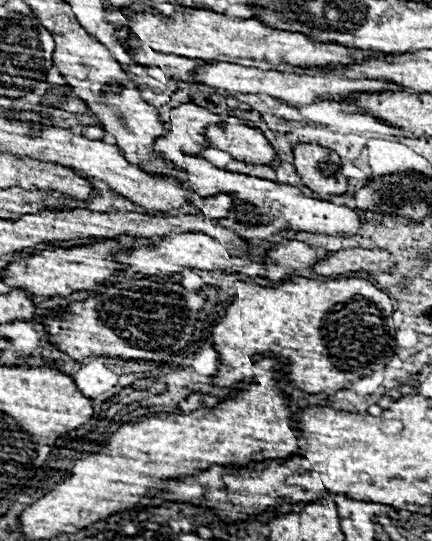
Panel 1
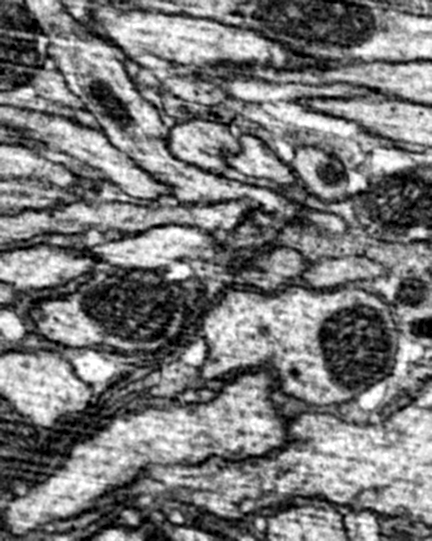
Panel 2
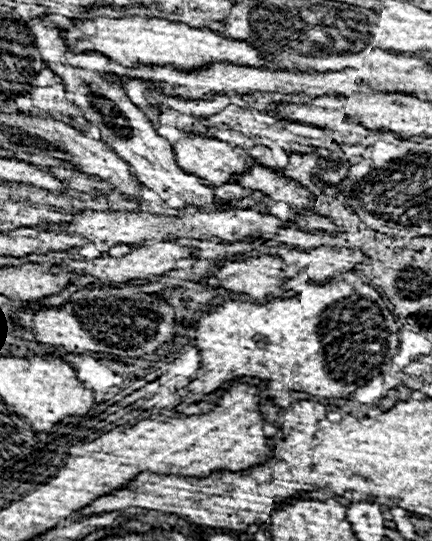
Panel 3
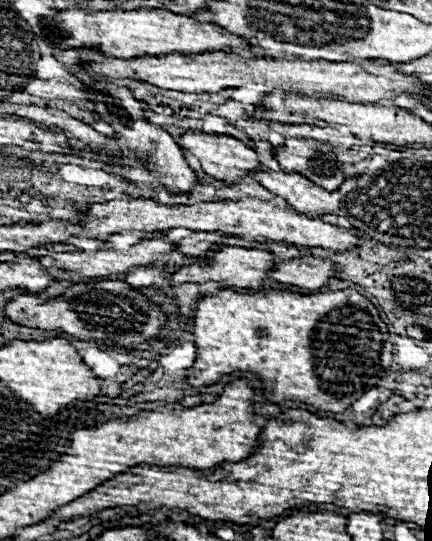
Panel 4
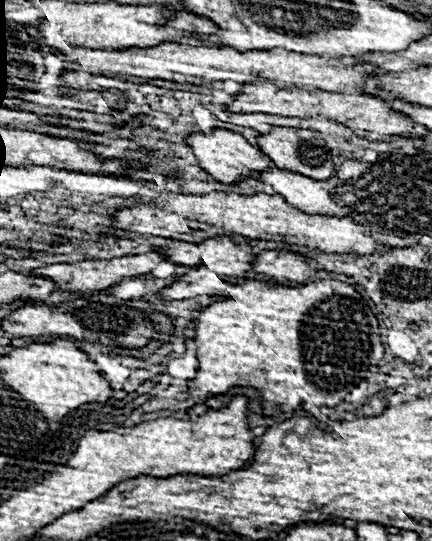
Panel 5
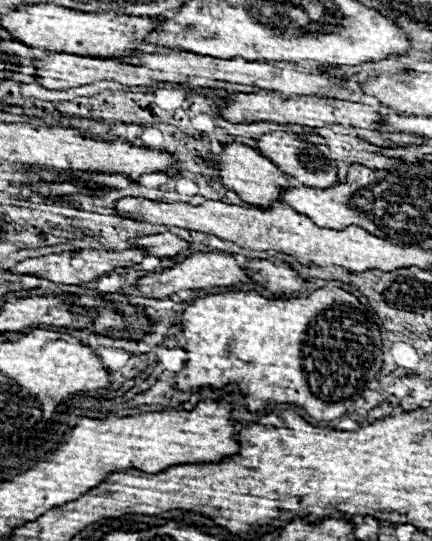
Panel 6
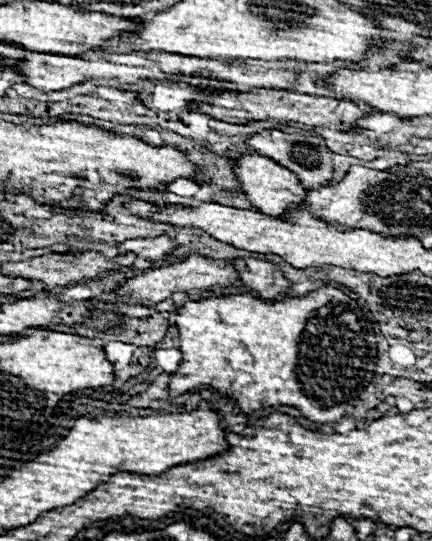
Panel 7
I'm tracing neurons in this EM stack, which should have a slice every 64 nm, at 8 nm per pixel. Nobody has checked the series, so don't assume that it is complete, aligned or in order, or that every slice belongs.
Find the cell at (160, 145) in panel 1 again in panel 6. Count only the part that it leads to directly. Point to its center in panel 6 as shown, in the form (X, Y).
(258, 181)

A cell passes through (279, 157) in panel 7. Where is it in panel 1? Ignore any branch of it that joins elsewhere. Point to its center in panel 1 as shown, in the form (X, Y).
(319, 168)

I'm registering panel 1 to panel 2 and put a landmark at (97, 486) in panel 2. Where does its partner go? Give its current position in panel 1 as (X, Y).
(102, 495)

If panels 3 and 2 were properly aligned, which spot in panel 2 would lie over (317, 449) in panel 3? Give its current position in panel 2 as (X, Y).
(315, 458)

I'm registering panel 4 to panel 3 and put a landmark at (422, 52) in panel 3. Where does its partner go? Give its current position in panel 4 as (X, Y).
(420, 61)

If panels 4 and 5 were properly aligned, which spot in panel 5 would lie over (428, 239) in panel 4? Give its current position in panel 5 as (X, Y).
(421, 230)

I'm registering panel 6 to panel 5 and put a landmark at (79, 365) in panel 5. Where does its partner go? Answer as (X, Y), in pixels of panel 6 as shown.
(72, 356)

